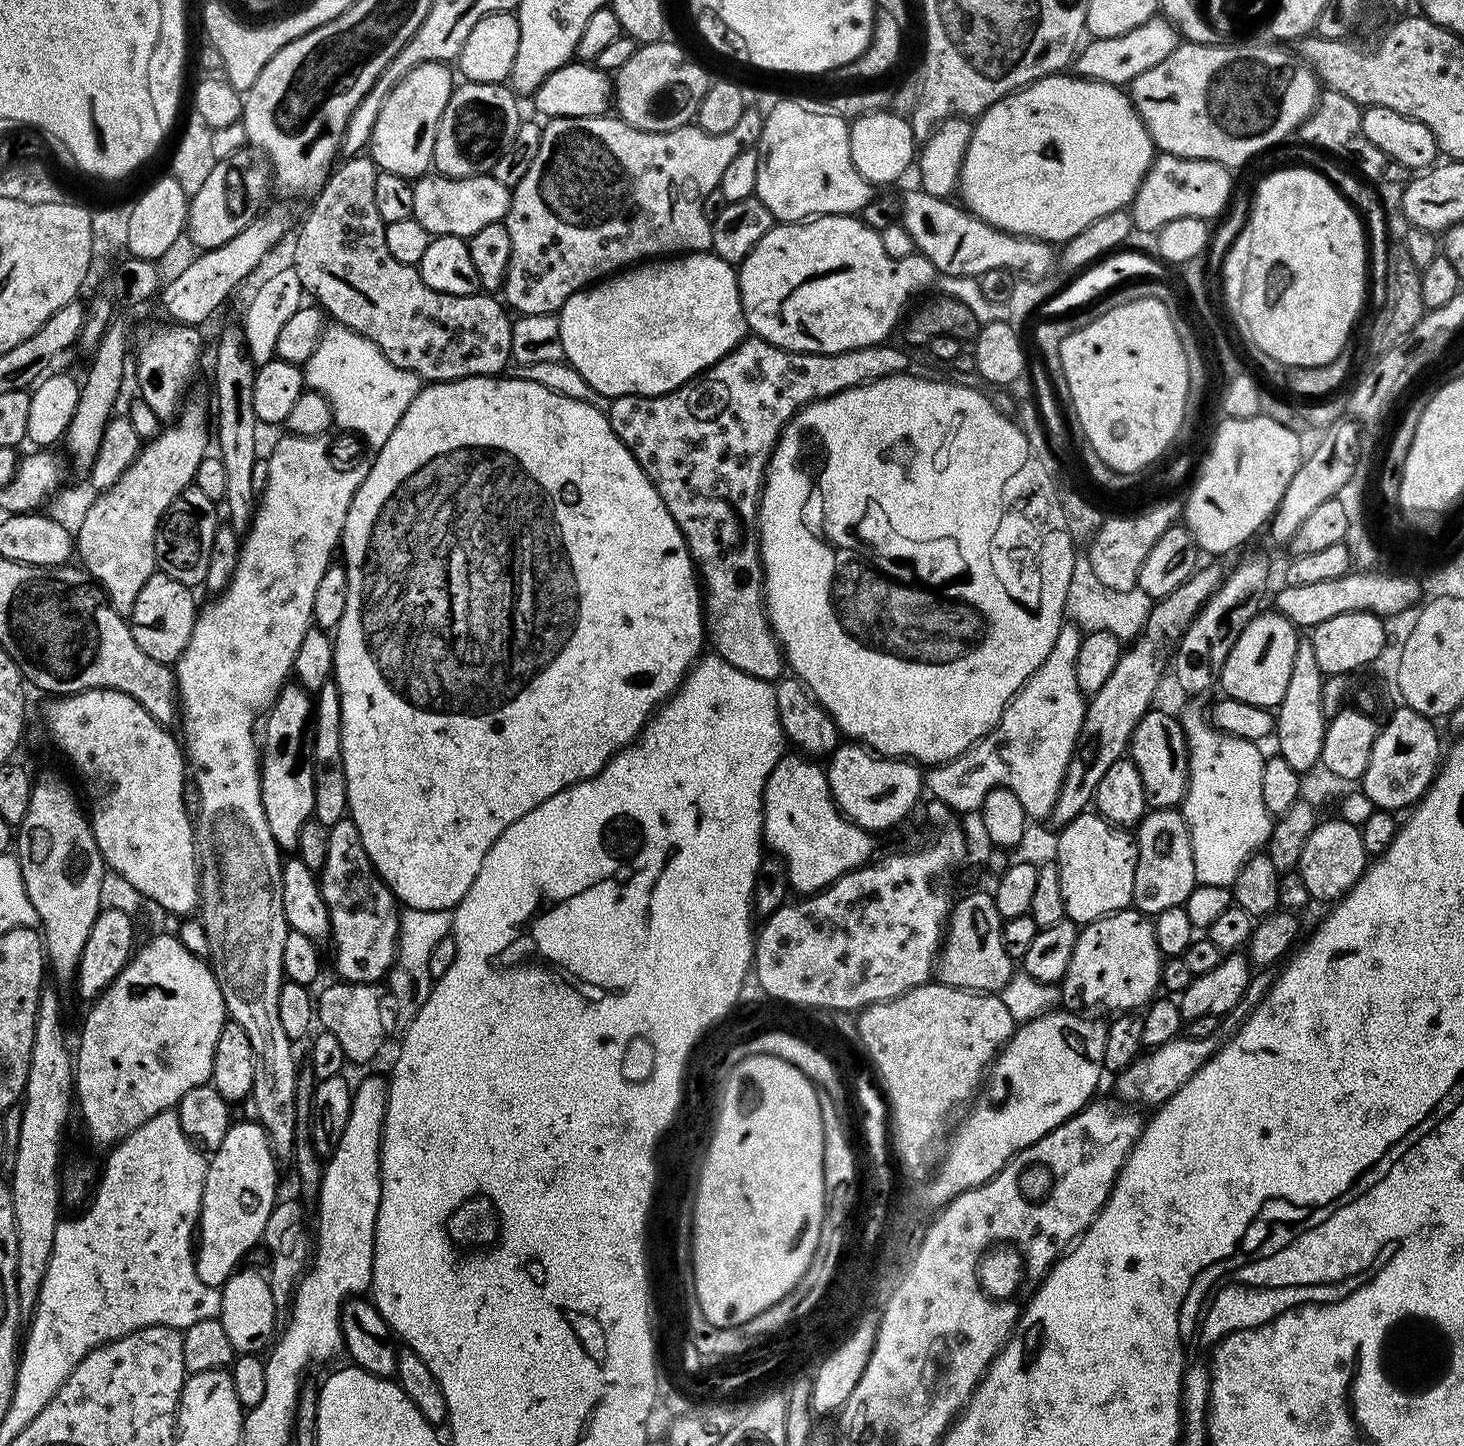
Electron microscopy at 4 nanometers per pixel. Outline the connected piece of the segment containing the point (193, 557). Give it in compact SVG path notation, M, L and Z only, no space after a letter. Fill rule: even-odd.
M195 486L186 489L165 510L156 531L156 563L159 571L189 586L203 585L206 566L210 566L210 546L218 527L217 505ZM197 584L197 585L196 585Z

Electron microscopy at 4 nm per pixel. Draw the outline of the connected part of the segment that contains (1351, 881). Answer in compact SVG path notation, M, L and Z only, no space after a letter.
M1339 818L1321 819L1302 847L1298 871L1306 890L1313 901L1339 901L1360 881L1364 869L1368 867L1370 857L1362 846L1362 834L1357 825Z

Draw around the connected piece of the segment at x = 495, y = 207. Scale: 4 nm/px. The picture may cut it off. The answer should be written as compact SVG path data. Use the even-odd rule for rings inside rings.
M425 174L412 184L412 193L414 194L412 219L417 220L432 238L438 236L467 238L478 234L482 226L501 223L508 215L508 207L512 201L511 191L502 186L502 182L498 182L491 174L470 178Z

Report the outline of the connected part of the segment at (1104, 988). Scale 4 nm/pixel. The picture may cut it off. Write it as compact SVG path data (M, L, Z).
M1129 906L1083 925L1077 931L1074 954L1062 984L1065 989L1081 992L1092 1004L1113 1008L1116 1014L1132 1014L1157 995L1156 990L1161 987L1161 969L1162 957L1154 938L1152 920Z

